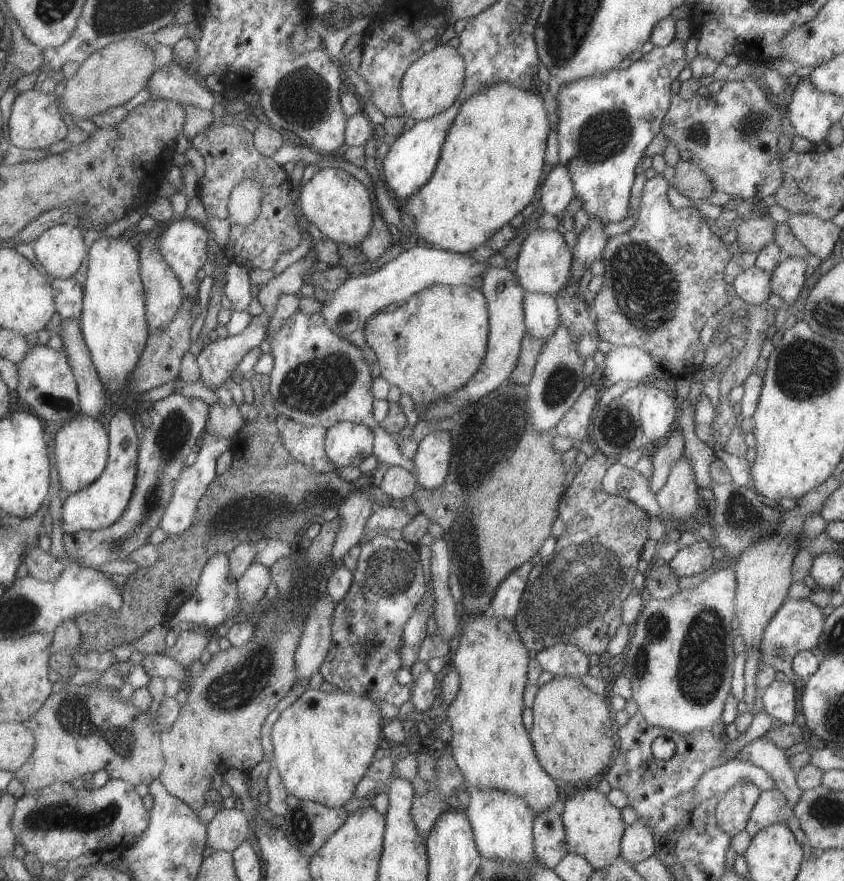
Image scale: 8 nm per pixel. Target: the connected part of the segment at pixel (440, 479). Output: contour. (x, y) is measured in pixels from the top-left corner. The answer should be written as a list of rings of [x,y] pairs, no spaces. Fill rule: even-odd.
[[[428,431],[423,435],[413,458],[418,484],[424,489],[435,489],[444,484],[450,470],[452,443],[449,431]]]

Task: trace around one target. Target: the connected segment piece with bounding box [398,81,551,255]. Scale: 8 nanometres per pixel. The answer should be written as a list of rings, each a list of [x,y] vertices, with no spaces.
[[[498,81],[468,97],[459,106],[459,113],[446,133],[432,178],[405,203],[398,205],[400,210],[416,219],[415,232],[420,236],[419,242],[463,255],[486,244],[492,234],[508,225],[527,204],[535,200],[534,194],[544,180],[544,152],[550,131],[544,99],[531,89]]]

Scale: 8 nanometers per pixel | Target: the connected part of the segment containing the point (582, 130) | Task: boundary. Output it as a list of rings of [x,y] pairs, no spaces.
[[[674,39],[668,46],[665,47],[654,47],[650,52],[642,55],[640,60],[633,62],[628,69],[619,69],[618,66],[611,68],[606,73],[598,73],[594,76],[588,78],[576,79],[575,81],[560,84],[561,87],[558,91],[558,96],[555,96],[557,100],[557,114],[558,114],[558,125],[557,133],[559,134],[559,159],[571,174],[571,179],[574,187],[574,194],[576,199],[582,200],[582,207],[584,212],[588,214],[590,219],[598,219],[603,223],[618,222],[628,218],[630,214],[630,189],[636,178],[636,166],[638,162],[644,158],[644,150],[652,142],[652,139],[656,134],[661,131],[662,128],[662,118],[666,116],[668,109],[671,105],[671,96],[673,93],[670,91],[670,85],[673,80],[678,78],[680,72],[686,64],[685,58],[685,46],[680,43],[677,39]]]

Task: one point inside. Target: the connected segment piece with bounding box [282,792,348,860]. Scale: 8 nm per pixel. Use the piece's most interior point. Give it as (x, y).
(308, 824)

